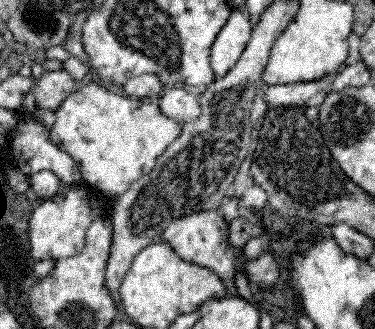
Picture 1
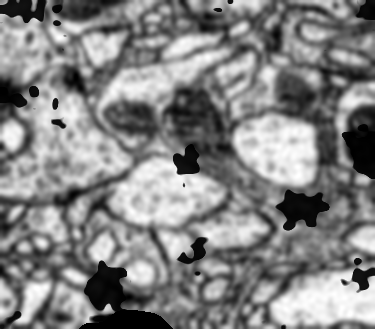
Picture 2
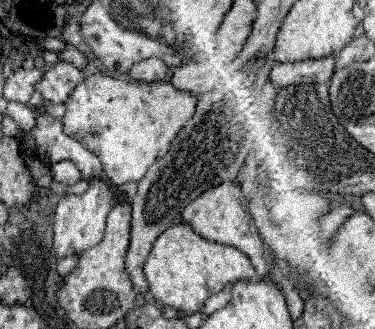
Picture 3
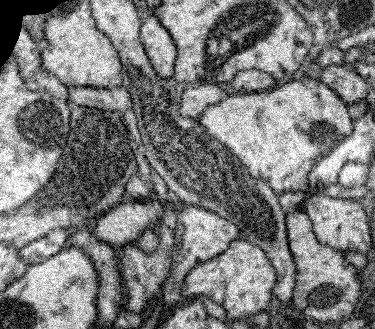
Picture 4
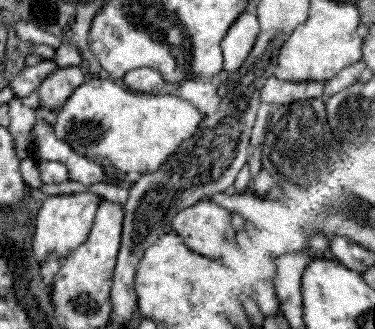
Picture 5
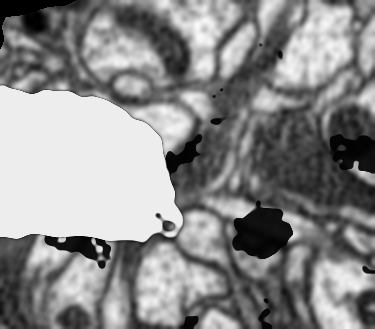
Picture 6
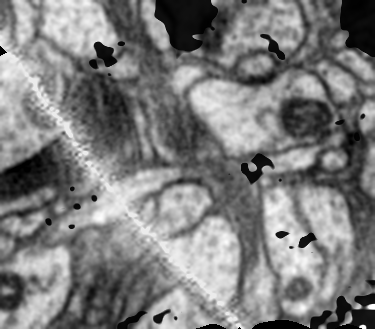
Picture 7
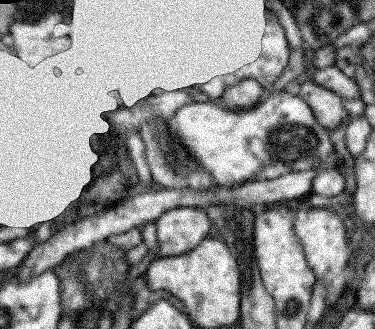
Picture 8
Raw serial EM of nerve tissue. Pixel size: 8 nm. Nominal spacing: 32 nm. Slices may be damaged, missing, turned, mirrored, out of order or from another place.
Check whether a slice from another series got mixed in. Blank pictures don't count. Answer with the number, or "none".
2

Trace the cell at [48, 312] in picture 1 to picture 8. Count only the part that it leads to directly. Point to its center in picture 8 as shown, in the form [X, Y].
[285, 275]

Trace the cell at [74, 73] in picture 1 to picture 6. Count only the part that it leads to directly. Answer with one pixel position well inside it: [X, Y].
[51, 62]

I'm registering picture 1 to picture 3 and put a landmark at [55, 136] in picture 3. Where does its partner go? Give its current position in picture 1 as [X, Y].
[40, 145]

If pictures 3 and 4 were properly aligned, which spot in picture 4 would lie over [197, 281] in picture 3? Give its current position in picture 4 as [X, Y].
[231, 290]

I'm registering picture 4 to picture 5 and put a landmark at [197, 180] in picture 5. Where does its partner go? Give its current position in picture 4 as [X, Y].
[208, 186]

